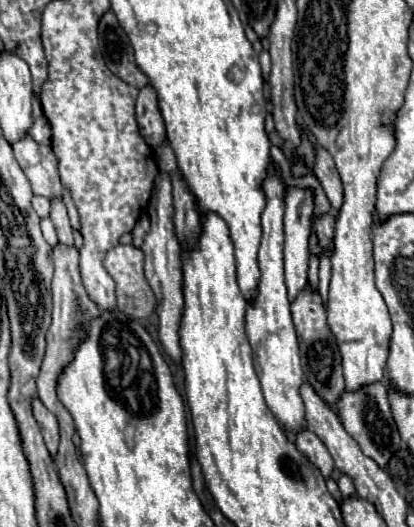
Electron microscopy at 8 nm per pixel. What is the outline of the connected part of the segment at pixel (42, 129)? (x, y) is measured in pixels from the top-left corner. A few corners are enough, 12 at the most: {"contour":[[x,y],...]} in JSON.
{"contour":[[37,117],[31,137],[39,145],[51,143],[51,125]]}

